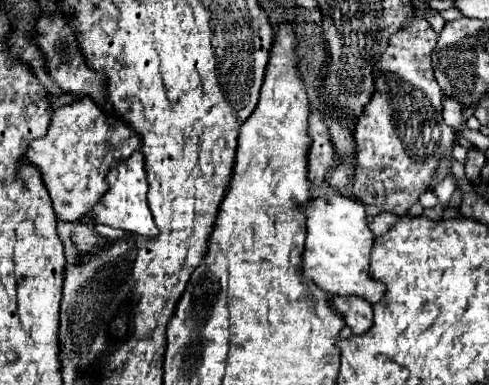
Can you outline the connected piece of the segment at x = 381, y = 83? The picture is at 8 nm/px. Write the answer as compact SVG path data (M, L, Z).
M414 17L390 37L386 53L374 65L376 93L358 119L354 133L358 151L352 193L364 205L406 215L418 197L430 189L438 165L458 143L458 131L442 119L444 93L434 81L430 57L436 41L438 33L434 33L430 23Z

